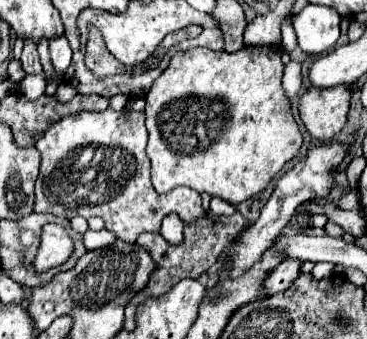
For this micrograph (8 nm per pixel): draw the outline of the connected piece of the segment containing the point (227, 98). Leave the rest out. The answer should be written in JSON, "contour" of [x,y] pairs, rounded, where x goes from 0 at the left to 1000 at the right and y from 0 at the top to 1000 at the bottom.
{"contour":[[[730,133],[730,139],[665,139],[643,156],[616,156],[616,150],[578,150],[561,139],[534,139],[534,145],[512,145],[501,156],[485,156],[469,168],[458,204],[420,239],[414,263],[398,280],[398,375],[409,392],[403,410],[403,434],[398,451],[414,469],[414,546],[431,569],[458,569],[474,552],[507,546],[518,558],[534,558],[540,569],[567,569],[578,581],[599,581],[632,605],[649,605],[670,587],[681,587],[698,569],[714,569],[730,540],[774,499],[774,487],[801,469],[823,434],[823,392],[801,357],[796,322],[785,292],[774,286],[774,263],[768,263],[768,215],[774,215],[774,186],[768,186],[768,145],[752,133]]]}

